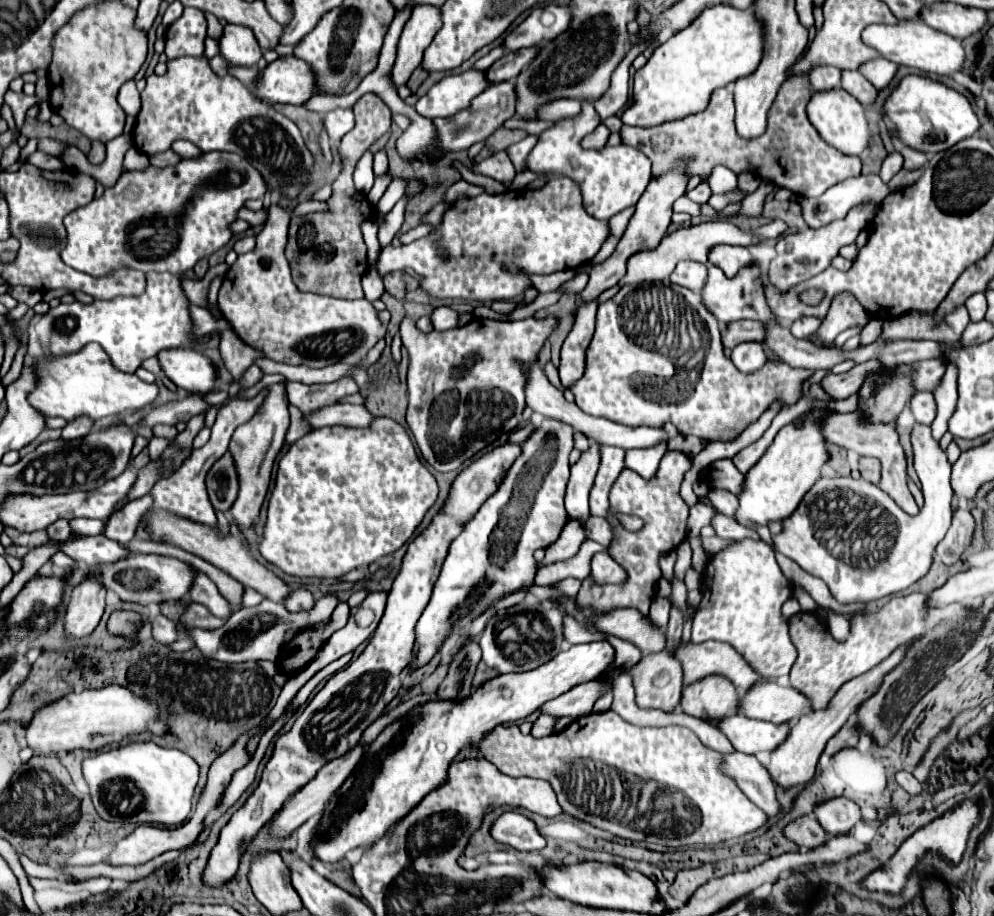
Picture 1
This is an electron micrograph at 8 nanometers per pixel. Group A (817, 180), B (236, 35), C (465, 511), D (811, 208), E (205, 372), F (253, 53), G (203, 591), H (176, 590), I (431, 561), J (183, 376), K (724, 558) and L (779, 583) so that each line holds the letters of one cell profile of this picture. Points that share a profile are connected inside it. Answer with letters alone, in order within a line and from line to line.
A
B F
C I
D
E J
G
H
K L

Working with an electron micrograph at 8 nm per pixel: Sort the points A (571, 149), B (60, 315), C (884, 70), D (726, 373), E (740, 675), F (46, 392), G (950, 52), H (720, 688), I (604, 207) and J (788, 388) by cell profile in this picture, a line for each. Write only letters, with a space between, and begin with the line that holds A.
A I
B
C
D J
E
F
G
H

